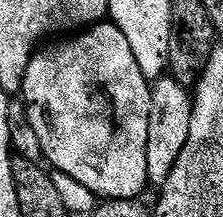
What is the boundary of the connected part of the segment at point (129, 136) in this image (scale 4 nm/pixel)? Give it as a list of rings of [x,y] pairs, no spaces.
[[[106,20],[80,31],[76,37],[69,36],[64,40],[54,42],[57,42],[54,46],[47,47],[48,45],[46,45],[40,52],[34,53],[33,59],[29,61],[29,67],[25,73],[25,83],[21,89],[29,123],[31,124],[31,128],[35,128],[35,136],[39,136],[39,144],[43,144],[45,162],[57,174],[71,176],[71,180],[75,180],[80,184],[83,190],[89,190],[93,194],[96,194],[98,199],[140,199],[145,186],[148,187],[150,185],[150,180],[147,176],[147,124],[149,123],[153,91],[150,79],[145,78],[143,72],[139,72],[139,60],[135,60],[135,52],[131,52],[131,44],[127,44],[127,36],[123,36],[123,32],[119,32],[119,28],[114,26],[112,21]]]

